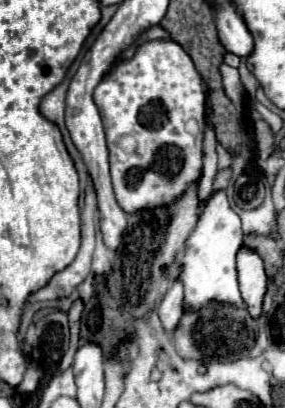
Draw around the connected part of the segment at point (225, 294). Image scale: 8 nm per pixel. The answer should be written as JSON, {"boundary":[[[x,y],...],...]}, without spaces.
{"boundary":[[[219,190],[207,202],[193,232],[189,234],[183,248],[175,256],[175,262],[171,264],[179,270],[177,280],[183,284],[183,308],[185,310],[197,312],[215,300],[223,304],[231,304],[235,308],[245,308],[245,302],[239,294],[237,268],[235,268],[235,256],[241,248],[243,248],[241,220],[231,210],[225,192]]]}

